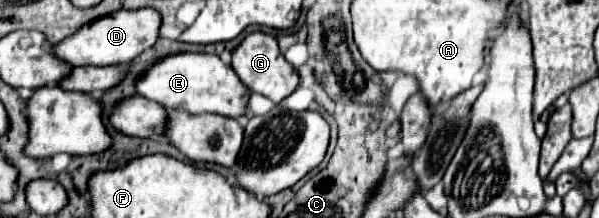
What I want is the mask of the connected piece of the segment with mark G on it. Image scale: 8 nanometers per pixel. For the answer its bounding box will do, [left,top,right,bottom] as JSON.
[231,32,299,104]

